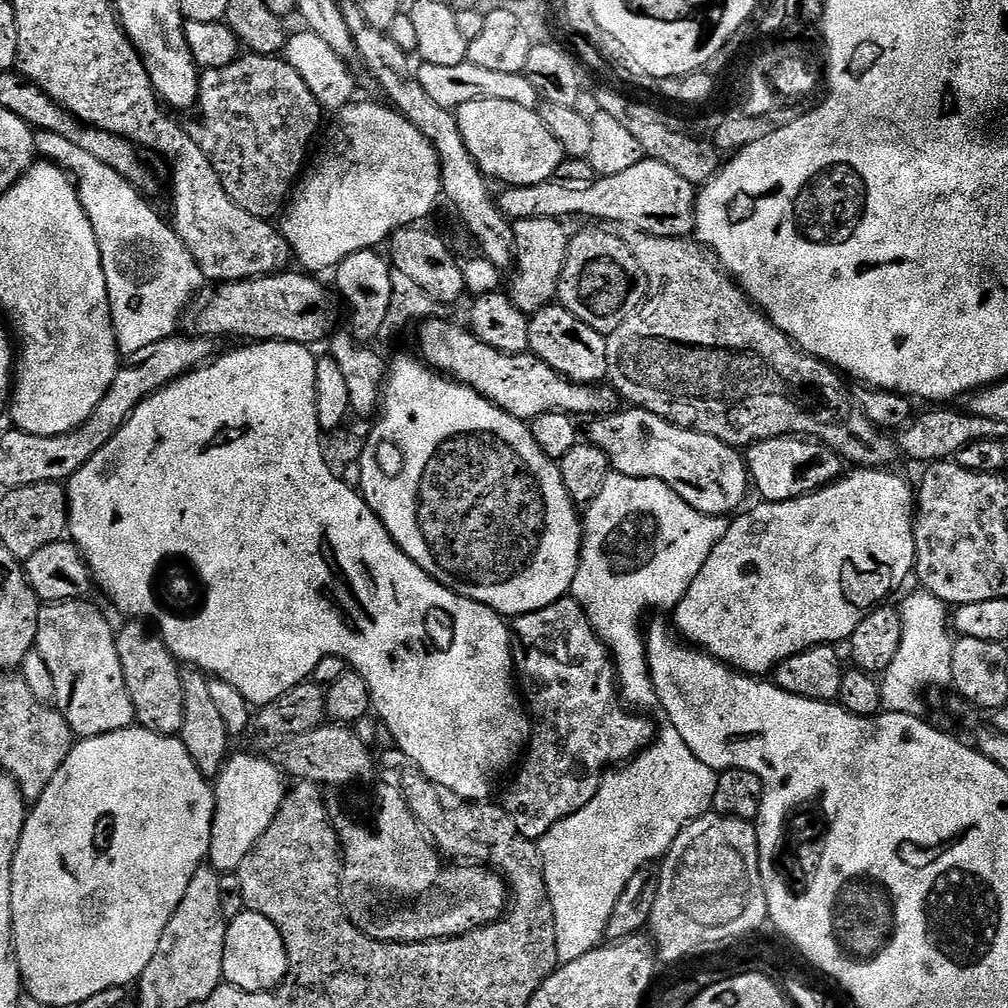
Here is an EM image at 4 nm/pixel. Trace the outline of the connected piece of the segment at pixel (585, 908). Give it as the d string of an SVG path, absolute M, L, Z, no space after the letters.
M665 723L663 727L639 756L633 756L623 766L605 772L598 794L594 794L582 810L555 824L538 842L544 863L544 881L554 906L561 964L574 962L574 958L582 958L582 954L590 954L590 950L601 947L608 931L610 914L614 914L614 906L618 898L622 898L626 882L630 882L638 870L660 862L688 824L713 811L717 769L698 759L672 724Z

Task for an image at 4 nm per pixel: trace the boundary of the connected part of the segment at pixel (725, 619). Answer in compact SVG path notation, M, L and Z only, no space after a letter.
M856 468L852 470L852 473L850 472L841 475L835 484L828 484L809 496L800 496L796 500L787 500L777 504L760 502L757 503L757 508L752 508L749 512L741 511L735 517L737 520L733 519L729 523L728 533L720 539L718 546L714 546L710 558L706 558L706 566L702 566L698 578L694 578L694 582L690 584L690 590L686 590L682 602L676 605L674 609L675 631L689 645L699 648L701 652L720 660L729 668L735 668L738 672L757 678L767 677L776 665L802 650L819 644L836 646L839 645L839 640L847 641L851 638L854 630L858 630L858 622L862 622L862 618L866 618L874 609L881 607L887 601L884 599L891 592L898 591L907 582L908 576L910 580L913 575L916 566L916 543L914 542L916 525L914 523L913 485L911 488L902 477L895 476L892 470Z

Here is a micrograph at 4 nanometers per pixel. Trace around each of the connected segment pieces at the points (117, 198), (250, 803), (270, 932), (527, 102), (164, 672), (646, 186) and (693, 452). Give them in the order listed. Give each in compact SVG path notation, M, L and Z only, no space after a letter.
M51 134L41 135L38 140L38 152L45 161L55 164L57 168L63 168L74 177L76 191L80 193L80 201L90 218L90 226L94 226L94 234L100 247L102 270L106 274L108 305L112 311L116 347L125 357L131 358L138 350L143 350L154 342L162 342L162 338L177 335L176 323L179 322L180 315L183 312L185 315L190 301L205 287L206 281L198 262L194 262L190 250L186 250L171 223L165 217L163 220L158 216L144 201L147 199L139 188L135 188L130 181L119 176L110 166L98 162L98 158L90 158L86 150L74 146L66 138Z
M233 755L214 781L216 813L207 863L221 874L232 874L239 869L246 854L250 854L258 838L266 834L282 806L286 776L271 759L268 760L260 756Z
M247 910L238 918L228 921L222 970L224 980L233 988L247 992L272 992L279 989L288 973L288 955L282 934L278 934L274 922L262 914Z
M467 62L458 66L434 66L433 64L421 63L415 69L418 82L422 82L422 90L438 106L461 108L466 102L475 100L497 100L498 102L514 102L514 106L535 109L541 103L541 96L538 90L526 78L523 72L506 74L499 70L485 70L482 66L474 66Z
M132 618L127 623L124 629L116 632L116 645L122 662L122 678L126 678L126 690L130 694L130 702L134 702L136 724L163 736L176 736L182 730L182 718L186 718L181 665L165 646L163 636L153 631L143 619Z
M645 158L630 166L630 170L622 170L622 174L610 174L593 181L585 188L571 188L560 178L530 186L508 186L501 196L499 193L498 203L505 216L513 222L530 218L563 221L564 216L589 216L592 222L609 220L609 225L634 226L634 230L642 230L651 236L688 238L693 235L698 192L690 182L686 182L686 178L674 174L670 166L662 166L662 162Z
M628 406L625 409L625 412L616 410L593 419L589 423L593 424L589 426L586 436L587 443L603 450L609 465L619 475L630 478L654 478L666 482L666 486L670 486L674 494L678 494L687 504L694 506L694 510L707 516L727 517L728 512L735 513L741 507L739 504L743 502L744 495L750 492L750 477L745 457L737 449L713 436L694 432L691 428L680 428L658 414L647 412L645 408Z

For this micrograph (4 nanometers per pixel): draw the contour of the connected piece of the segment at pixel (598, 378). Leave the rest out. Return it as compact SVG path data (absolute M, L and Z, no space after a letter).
M553 302L531 313L530 342L528 347L533 356L546 362L559 376L565 376L576 384L599 385L608 380L608 337L605 333L586 326L582 318L570 314L559 302Z

